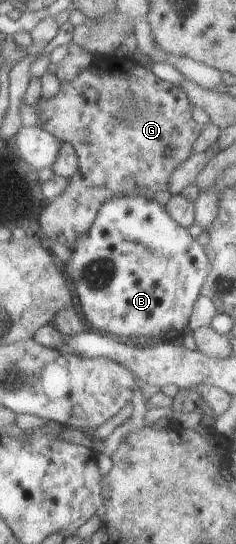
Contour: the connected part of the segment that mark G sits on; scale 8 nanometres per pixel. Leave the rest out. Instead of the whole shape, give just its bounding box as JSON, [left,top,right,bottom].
[33,55,202,250]

